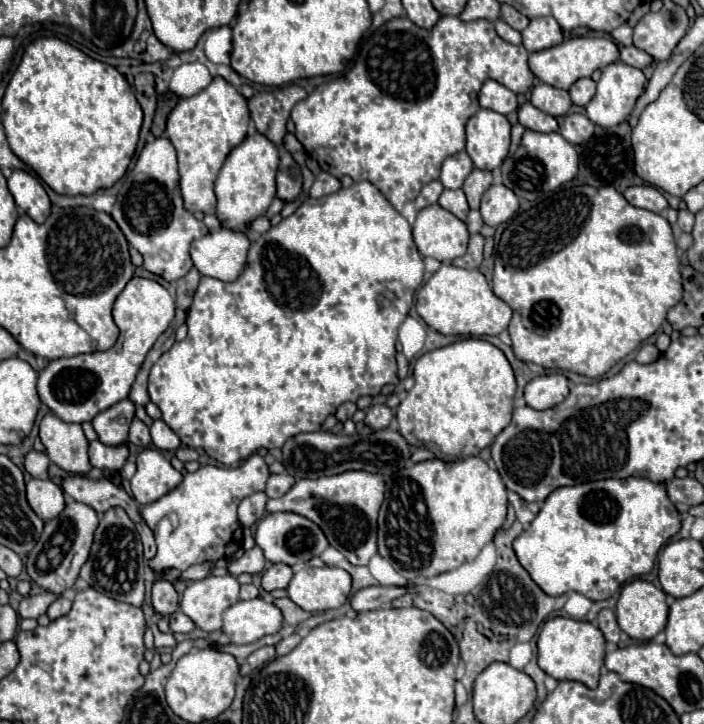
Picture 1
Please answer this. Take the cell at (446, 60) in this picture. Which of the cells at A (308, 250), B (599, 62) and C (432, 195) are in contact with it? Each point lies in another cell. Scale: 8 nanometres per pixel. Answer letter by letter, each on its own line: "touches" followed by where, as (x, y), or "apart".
A: touches (381, 193)
B: touches (529, 67)
C: touches (423, 186)

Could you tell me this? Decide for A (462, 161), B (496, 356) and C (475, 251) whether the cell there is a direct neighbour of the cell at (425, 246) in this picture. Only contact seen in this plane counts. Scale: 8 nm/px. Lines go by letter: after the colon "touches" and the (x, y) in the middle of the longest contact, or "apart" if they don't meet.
A: apart
B: apart
C: touches (465, 251)

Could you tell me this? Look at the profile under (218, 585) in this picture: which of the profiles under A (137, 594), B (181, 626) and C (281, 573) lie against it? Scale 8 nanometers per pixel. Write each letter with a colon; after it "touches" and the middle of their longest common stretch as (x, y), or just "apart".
A: apart
B: touches (188, 617)
C: apart

